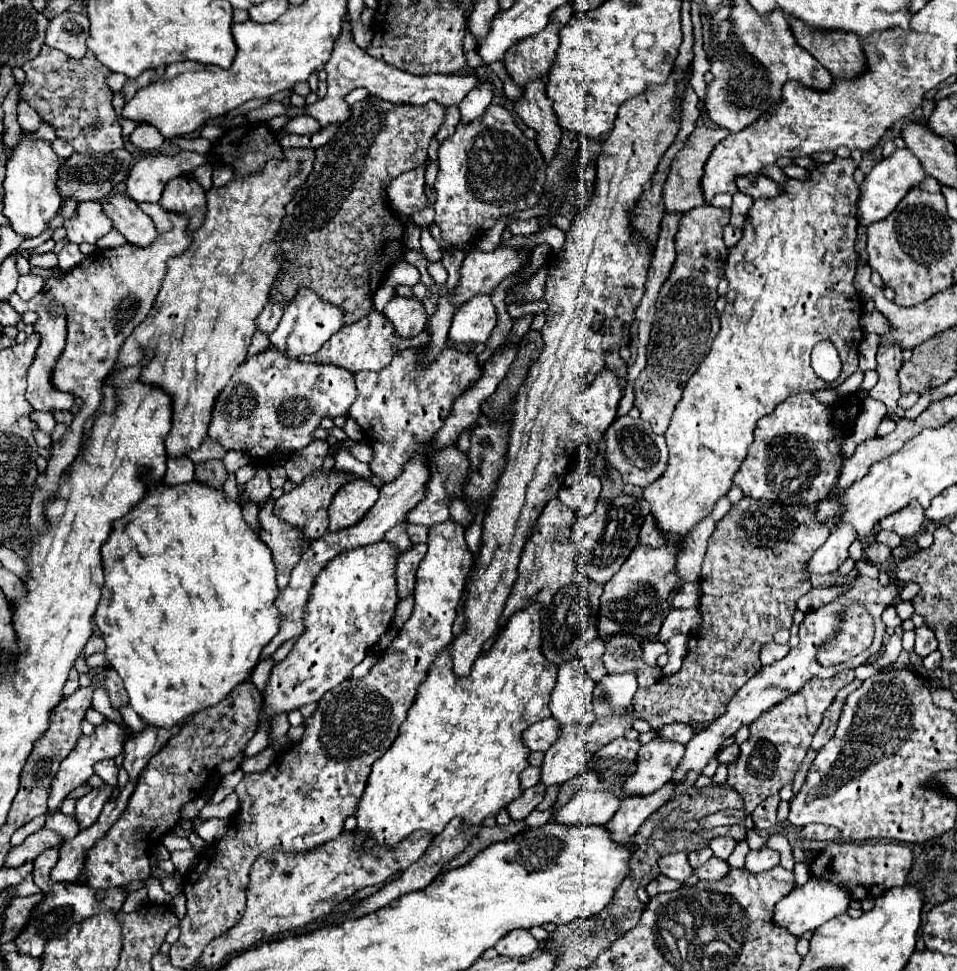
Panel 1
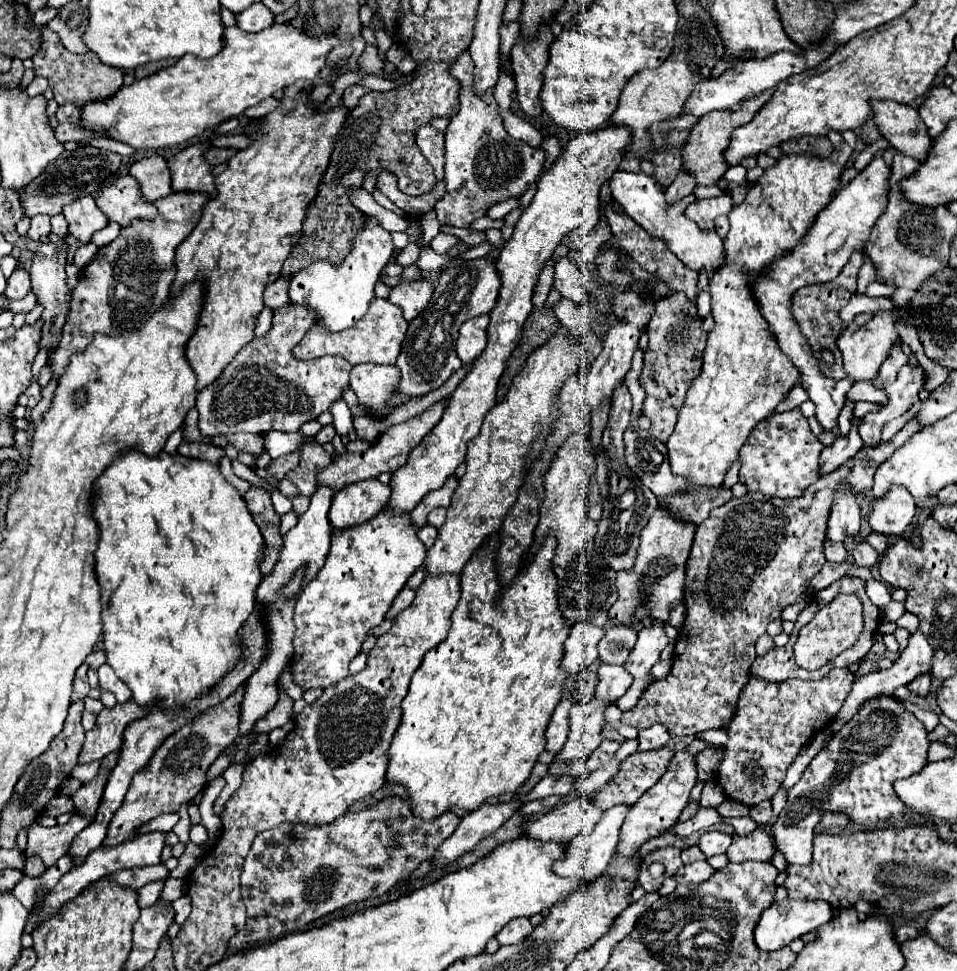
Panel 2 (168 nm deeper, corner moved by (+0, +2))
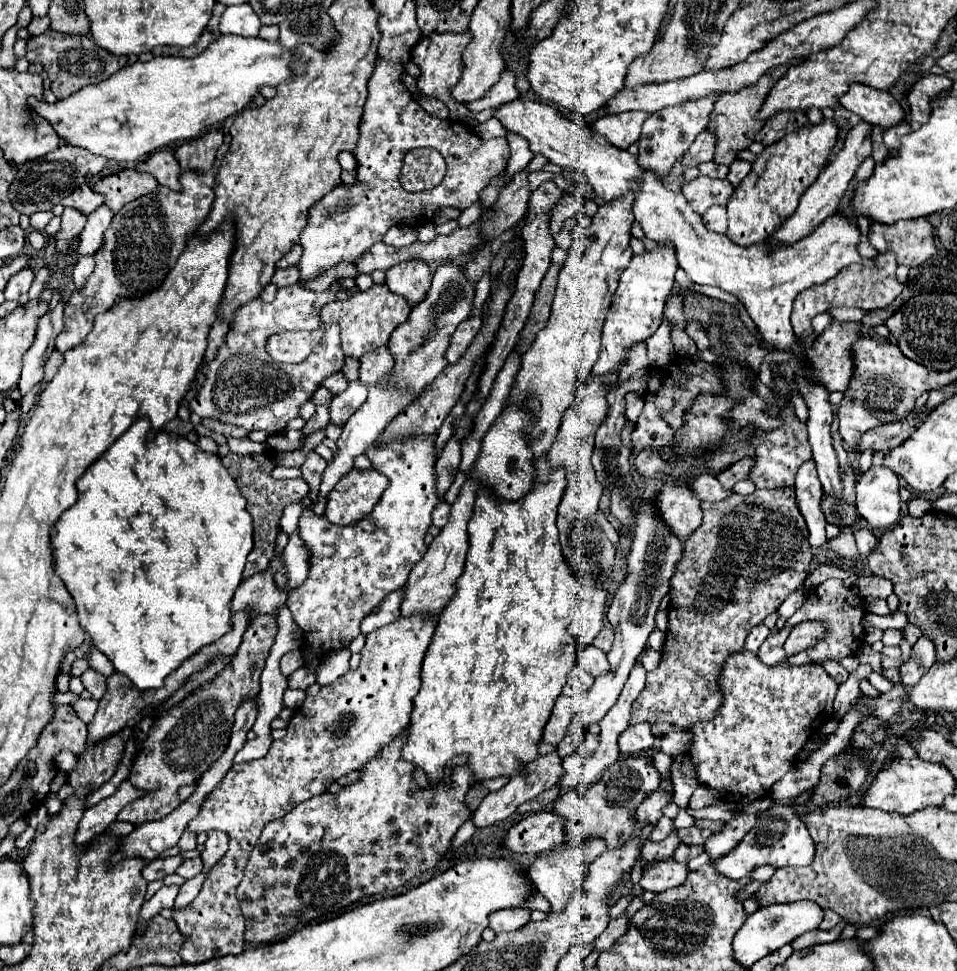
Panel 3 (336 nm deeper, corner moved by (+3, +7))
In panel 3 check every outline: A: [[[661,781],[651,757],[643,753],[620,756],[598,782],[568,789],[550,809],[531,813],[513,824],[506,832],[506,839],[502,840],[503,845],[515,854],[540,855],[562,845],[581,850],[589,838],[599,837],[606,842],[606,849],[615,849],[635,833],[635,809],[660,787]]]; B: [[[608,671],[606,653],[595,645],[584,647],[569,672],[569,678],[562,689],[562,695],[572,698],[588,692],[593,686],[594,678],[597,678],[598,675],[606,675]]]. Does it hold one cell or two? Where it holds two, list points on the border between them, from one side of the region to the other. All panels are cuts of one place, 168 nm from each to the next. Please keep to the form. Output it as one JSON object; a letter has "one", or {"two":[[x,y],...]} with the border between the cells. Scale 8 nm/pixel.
{"A":{"two":[[550,808],[565,822],[564,844]]},"B":{"two":[[577,660],[585,669],[594,677]]}}

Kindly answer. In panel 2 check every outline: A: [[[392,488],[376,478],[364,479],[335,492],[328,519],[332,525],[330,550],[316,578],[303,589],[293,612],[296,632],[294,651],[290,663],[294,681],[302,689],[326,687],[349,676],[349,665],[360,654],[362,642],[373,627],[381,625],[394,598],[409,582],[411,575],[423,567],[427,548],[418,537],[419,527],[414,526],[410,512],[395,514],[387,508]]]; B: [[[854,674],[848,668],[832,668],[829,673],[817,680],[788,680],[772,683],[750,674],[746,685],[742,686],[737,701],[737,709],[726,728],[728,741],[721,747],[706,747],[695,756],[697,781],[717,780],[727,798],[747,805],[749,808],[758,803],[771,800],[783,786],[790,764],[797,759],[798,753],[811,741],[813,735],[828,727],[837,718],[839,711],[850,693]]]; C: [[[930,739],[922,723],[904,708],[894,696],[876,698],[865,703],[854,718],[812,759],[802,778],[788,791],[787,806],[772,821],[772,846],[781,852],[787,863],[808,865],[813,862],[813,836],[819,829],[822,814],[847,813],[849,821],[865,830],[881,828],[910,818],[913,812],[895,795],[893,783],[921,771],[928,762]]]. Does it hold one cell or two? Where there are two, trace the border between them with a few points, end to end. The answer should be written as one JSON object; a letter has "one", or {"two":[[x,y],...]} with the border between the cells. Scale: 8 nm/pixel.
{"A":{"two":[[386,508],[384,507],[374,516],[352,526],[333,529]]},"B":{"two":[[722,747],[723,754],[717,767],[717,779]]},"C":"one"}

